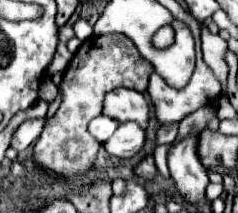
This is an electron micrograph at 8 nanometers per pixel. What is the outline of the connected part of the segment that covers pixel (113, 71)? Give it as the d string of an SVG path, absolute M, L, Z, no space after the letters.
M108 33L108 35L92 35L88 37L76 55L72 57L66 73L60 83L62 103L54 117L44 119L46 125L42 135L34 143L34 159L44 165L44 169L54 171L62 177L72 177L76 173L84 173L92 167L100 143L88 133L88 123L102 113L104 95L118 87L128 87L144 93L150 77L150 63L146 63L136 47L130 43L126 35Z

